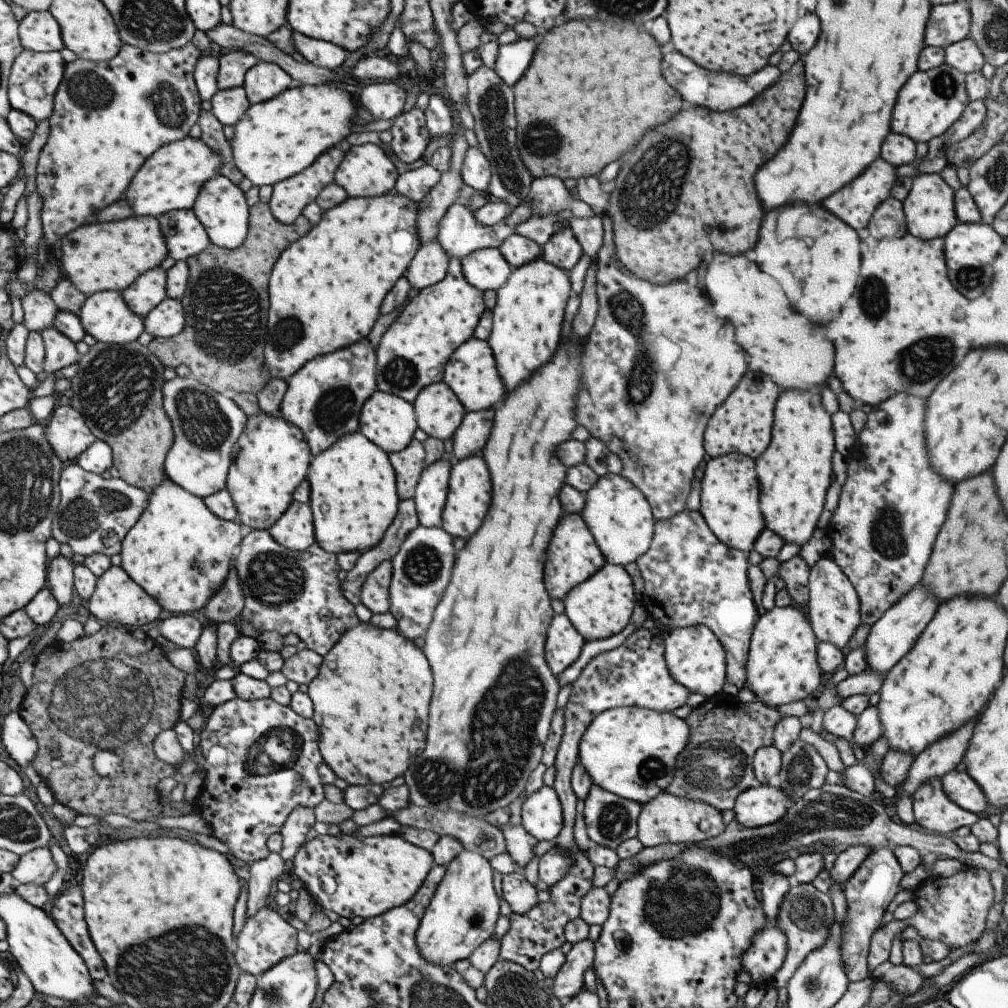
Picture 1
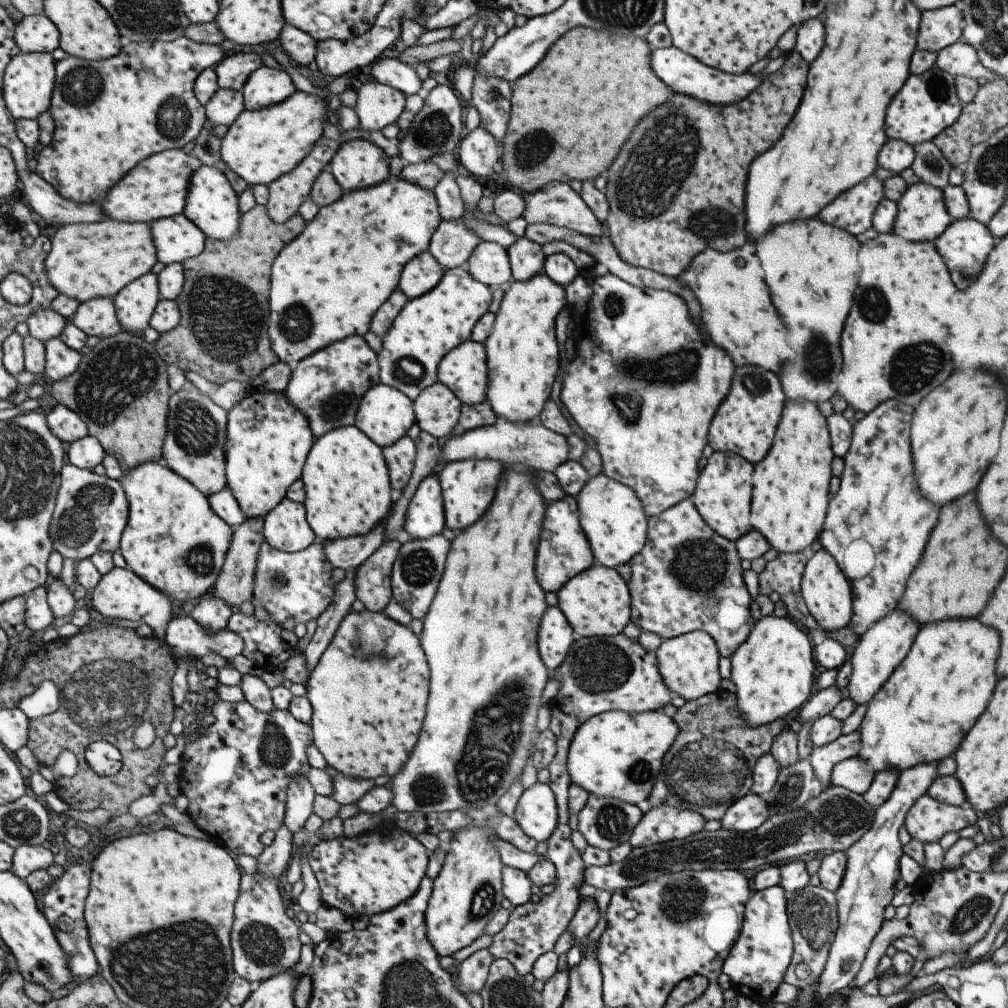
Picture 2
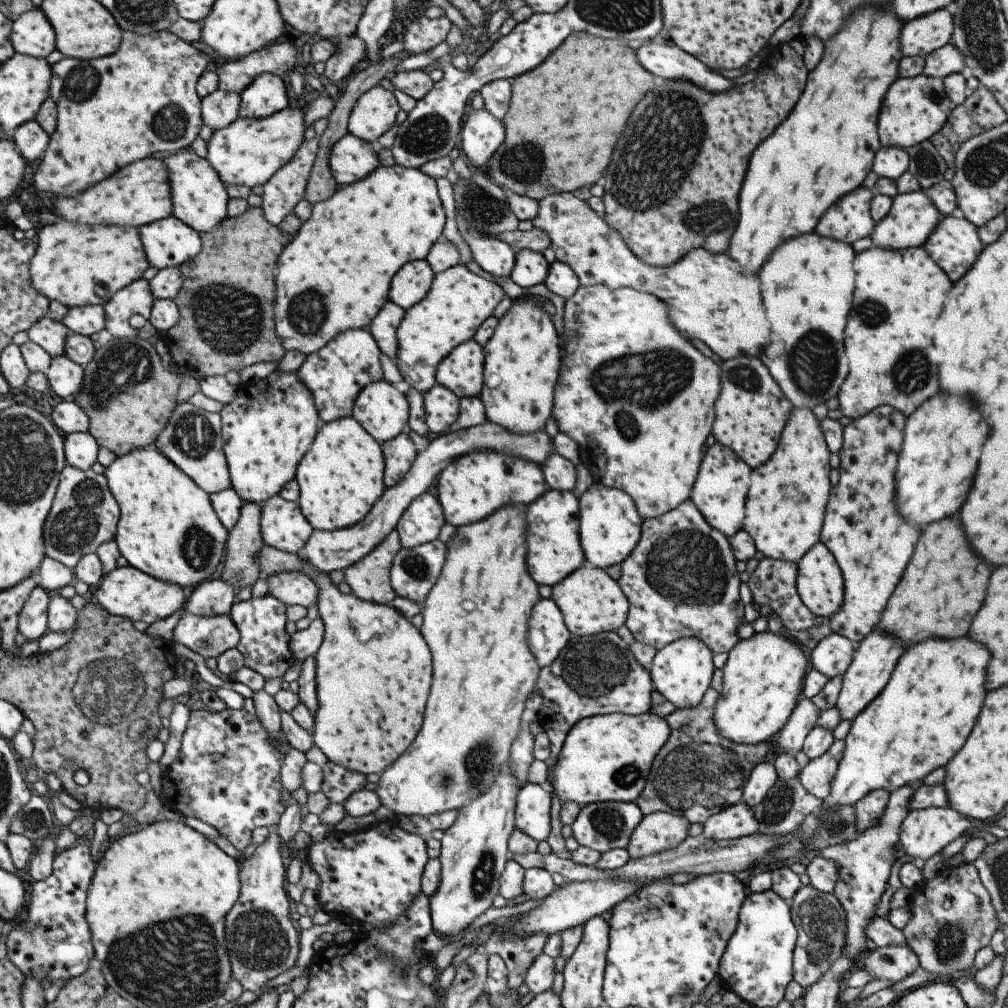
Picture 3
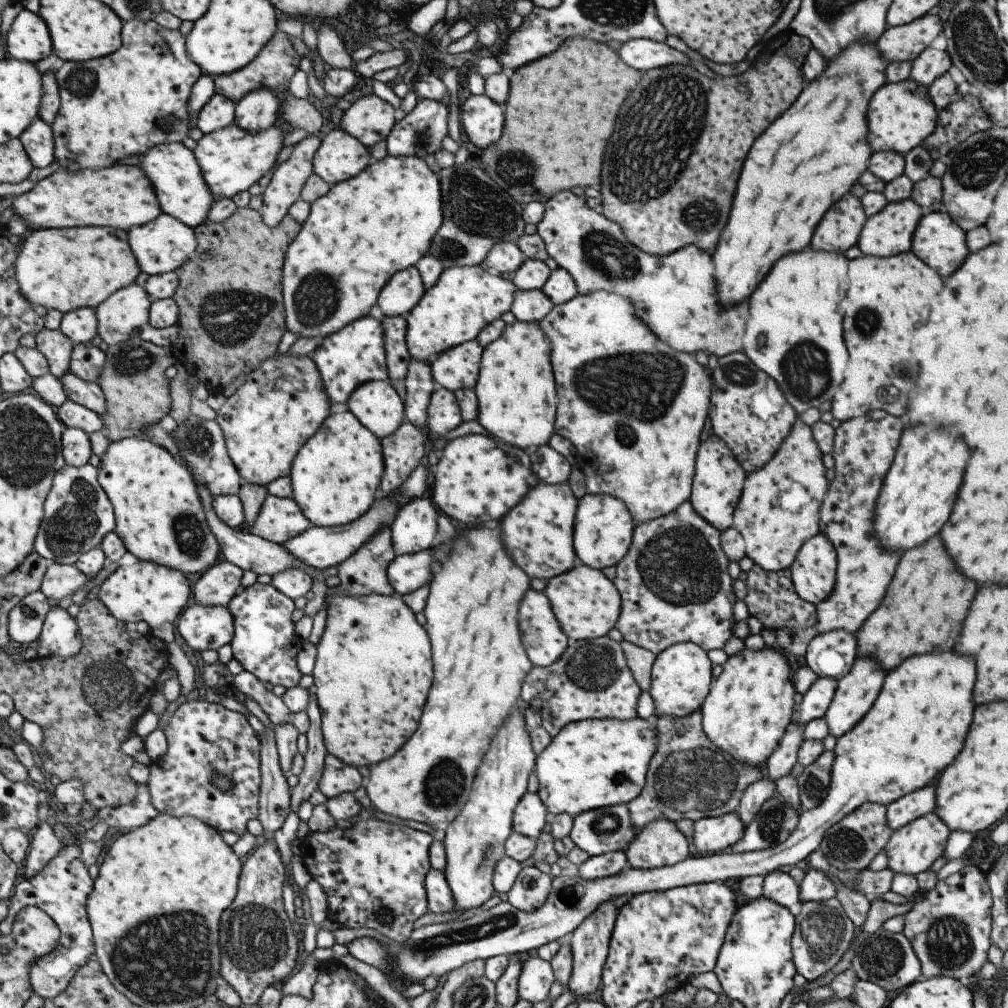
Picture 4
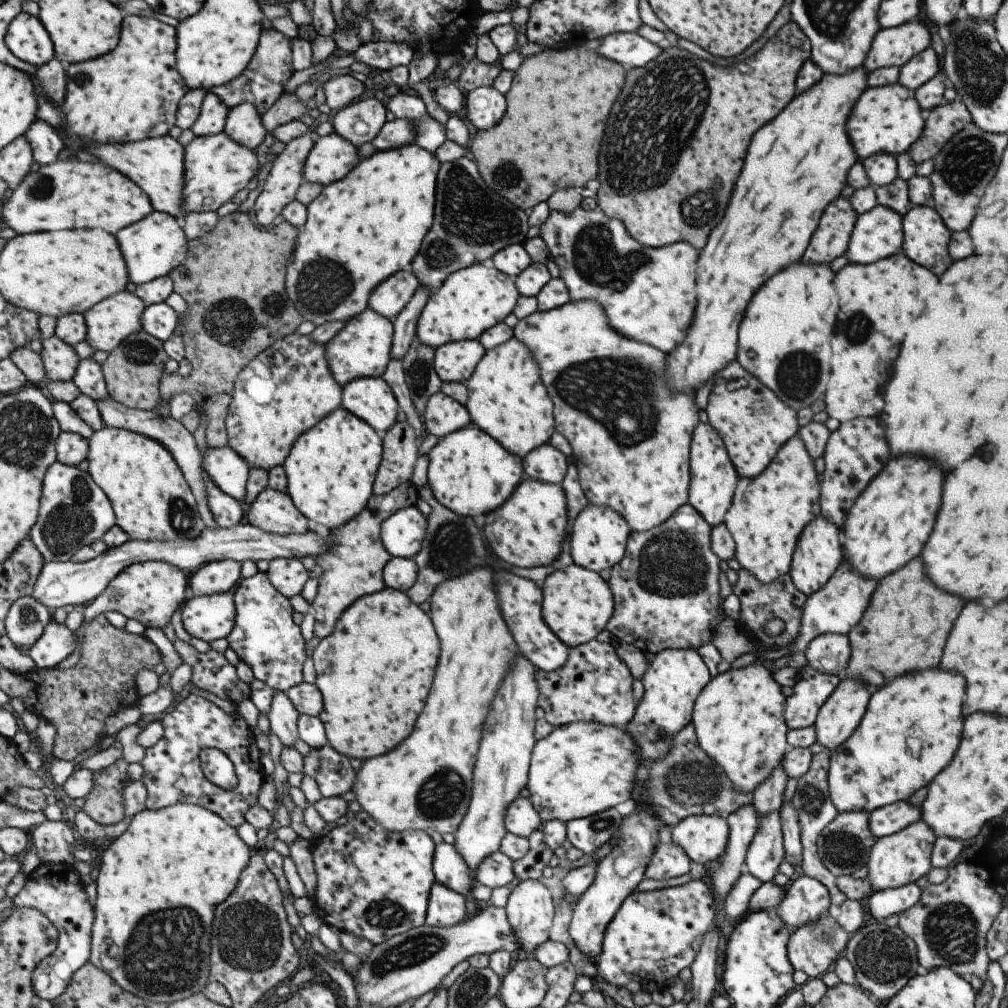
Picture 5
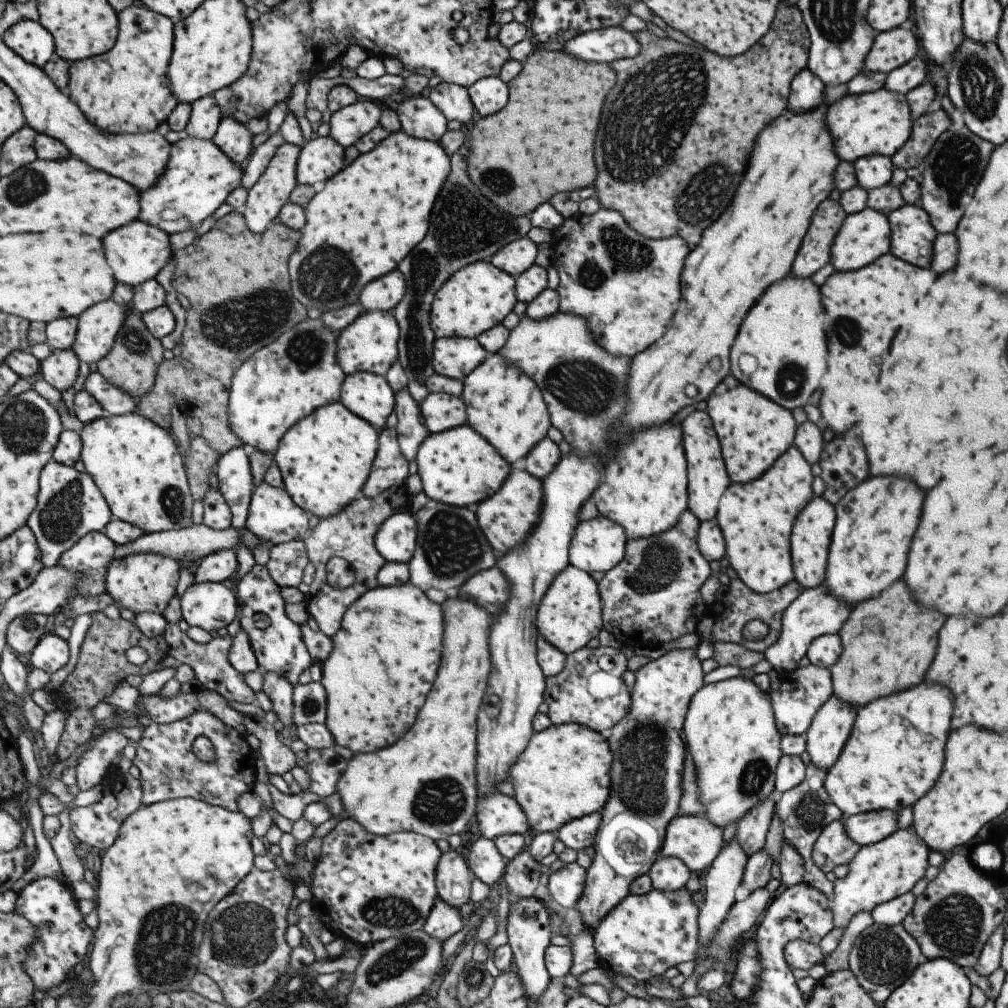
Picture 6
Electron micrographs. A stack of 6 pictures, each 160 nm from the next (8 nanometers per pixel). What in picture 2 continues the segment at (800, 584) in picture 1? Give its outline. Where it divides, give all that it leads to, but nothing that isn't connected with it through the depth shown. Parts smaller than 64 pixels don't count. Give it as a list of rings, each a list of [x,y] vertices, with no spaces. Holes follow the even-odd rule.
[[[807,547],[796,553],[779,553],[774,560],[765,563],[758,574],[758,589],[761,595],[777,592],[786,606],[785,616],[803,630],[816,627],[800,593],[800,580],[804,566],[813,551]]]

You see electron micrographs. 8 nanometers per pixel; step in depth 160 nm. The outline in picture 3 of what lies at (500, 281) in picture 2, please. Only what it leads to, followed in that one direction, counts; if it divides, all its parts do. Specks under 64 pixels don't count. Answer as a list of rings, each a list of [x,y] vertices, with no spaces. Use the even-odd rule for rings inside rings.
[[[463,230],[461,236],[467,240],[472,259],[479,268],[491,276],[509,277],[516,255],[508,244],[495,238],[483,238]]]

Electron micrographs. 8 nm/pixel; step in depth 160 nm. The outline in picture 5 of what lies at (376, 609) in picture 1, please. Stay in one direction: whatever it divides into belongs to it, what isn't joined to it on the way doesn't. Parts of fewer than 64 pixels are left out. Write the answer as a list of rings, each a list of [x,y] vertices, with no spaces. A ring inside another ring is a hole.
[[[411,482],[399,484],[382,495],[371,495],[363,510],[343,526],[329,530],[326,537],[328,550],[315,557],[315,562],[322,568],[318,578],[317,594],[310,606],[314,619],[313,636],[329,636],[339,615],[359,597],[380,591],[384,587],[382,568],[389,562],[390,554],[380,541],[381,523],[397,509],[415,505],[419,498],[418,490]]]

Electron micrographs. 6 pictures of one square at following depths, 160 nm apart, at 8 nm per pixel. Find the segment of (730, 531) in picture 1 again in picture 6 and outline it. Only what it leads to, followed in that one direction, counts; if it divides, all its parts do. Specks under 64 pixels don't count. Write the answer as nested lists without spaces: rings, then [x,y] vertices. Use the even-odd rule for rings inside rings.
[[[706,411],[689,414],[681,422],[681,428],[683,428],[683,450],[685,450],[687,472],[687,509],[699,521],[708,521],[714,518],[715,512],[717,512],[715,508],[717,508],[719,499],[730,483],[722,454],[720,453],[720,444]]]

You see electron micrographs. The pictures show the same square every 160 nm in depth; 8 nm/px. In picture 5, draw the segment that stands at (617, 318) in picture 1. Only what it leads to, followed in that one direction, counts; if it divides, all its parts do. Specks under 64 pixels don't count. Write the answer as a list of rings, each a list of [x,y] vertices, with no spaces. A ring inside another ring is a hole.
[[[589,299],[567,301],[565,304],[548,311],[535,311],[524,319],[518,320],[512,328],[512,334],[513,337],[520,340],[531,351],[531,356],[534,358],[540,374],[540,379],[552,400],[554,430],[562,434],[571,447],[572,457],[574,458],[573,465],[576,467],[578,474],[578,483],[589,503],[612,508],[623,517],[631,532],[643,532],[664,523],[682,504],[688,502],[690,481],[689,440],[691,440],[691,432],[693,432],[697,422],[699,422],[697,420],[697,406],[693,404],[693,396],[691,394],[685,394],[685,392],[673,394],[667,388],[667,376],[663,376],[663,372],[667,368],[667,362],[665,362],[665,354],[663,352],[659,352],[653,346],[639,344],[635,340],[629,340],[629,338],[617,334],[610,327],[603,307],[597,301]]]

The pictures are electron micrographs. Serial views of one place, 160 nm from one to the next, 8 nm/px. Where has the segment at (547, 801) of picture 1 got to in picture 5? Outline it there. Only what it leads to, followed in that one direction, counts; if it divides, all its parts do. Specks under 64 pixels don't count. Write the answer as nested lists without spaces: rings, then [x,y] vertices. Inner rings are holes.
[[[517,797],[504,814],[504,825],[507,833],[527,838],[534,830],[541,828],[539,813],[533,808],[530,800]]]

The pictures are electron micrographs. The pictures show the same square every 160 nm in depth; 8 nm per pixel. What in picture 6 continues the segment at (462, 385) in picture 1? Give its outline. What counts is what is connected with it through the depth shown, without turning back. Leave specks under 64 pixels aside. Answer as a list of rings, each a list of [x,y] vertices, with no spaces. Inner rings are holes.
[[[434,338],[431,365],[434,373],[459,380],[472,372],[486,358],[486,351],[473,338]]]

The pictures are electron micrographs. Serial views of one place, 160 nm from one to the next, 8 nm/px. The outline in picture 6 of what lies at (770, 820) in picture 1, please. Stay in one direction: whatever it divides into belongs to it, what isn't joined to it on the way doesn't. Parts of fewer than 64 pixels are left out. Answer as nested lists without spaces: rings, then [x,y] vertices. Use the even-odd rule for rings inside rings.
[[[675,816],[665,828],[659,856],[681,860],[690,872],[701,872],[721,851],[721,832],[702,816]]]

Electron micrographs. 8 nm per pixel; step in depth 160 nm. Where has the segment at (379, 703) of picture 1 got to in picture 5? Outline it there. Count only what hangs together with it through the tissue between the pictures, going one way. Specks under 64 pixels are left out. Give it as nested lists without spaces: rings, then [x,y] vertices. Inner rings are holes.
[[[111,397],[96,400],[100,408],[103,420],[107,426],[116,429],[125,429],[133,431],[151,440],[158,441],[164,445],[173,454],[174,460],[181,466],[182,475],[189,482],[190,491],[195,495],[198,501],[199,514],[202,517],[203,524],[207,529],[217,528],[217,523],[212,517],[206,501],[206,490],[204,478],[202,477],[202,454],[197,451],[193,441],[192,433],[190,433],[178,420],[174,420],[170,416],[158,415],[155,411],[142,411],[141,409],[132,409]],[[383,587],[380,591],[371,593],[367,596],[359,597],[354,600],[340,615],[337,622],[333,625],[329,636],[322,638],[317,643],[317,646],[312,650],[311,658],[315,671],[314,685],[319,689],[322,696],[323,706],[316,716],[323,725],[327,744],[343,756],[349,758],[357,758],[357,760],[366,761],[367,759],[382,755],[395,748],[401,740],[405,740],[409,736],[409,732],[413,730],[415,718],[419,716],[431,678],[433,678],[433,670],[437,664],[437,654],[439,654],[439,644],[433,632],[433,626],[429,622],[429,616],[425,616],[425,612],[419,609],[419,606],[413,604],[409,597],[401,591]]]

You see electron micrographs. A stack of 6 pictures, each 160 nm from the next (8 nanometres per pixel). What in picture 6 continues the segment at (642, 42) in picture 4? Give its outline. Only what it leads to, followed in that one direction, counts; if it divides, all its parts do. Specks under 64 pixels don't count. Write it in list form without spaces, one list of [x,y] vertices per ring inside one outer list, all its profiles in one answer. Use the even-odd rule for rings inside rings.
[[[608,27],[589,30],[563,42],[561,52],[587,62],[612,62],[623,58],[633,58],[639,52],[637,40],[623,28]]]

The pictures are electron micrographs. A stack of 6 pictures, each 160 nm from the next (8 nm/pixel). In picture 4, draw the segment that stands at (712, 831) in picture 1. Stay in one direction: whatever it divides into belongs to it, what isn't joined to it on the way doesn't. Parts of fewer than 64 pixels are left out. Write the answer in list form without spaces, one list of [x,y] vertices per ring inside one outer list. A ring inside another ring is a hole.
[[[653,819],[635,833],[623,850],[629,866],[633,868],[672,865],[689,856],[688,840],[669,819]]]

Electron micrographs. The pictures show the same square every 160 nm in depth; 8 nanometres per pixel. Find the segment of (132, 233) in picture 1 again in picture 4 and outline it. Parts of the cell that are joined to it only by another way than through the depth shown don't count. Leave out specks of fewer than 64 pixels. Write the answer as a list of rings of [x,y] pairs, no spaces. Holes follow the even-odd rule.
[[[35,228],[23,240],[22,251],[16,262],[16,275],[22,293],[35,305],[44,306],[47,310],[57,309],[65,314],[80,308],[97,310],[111,295],[133,284],[141,271],[138,258],[130,245],[129,232],[116,228]]]

